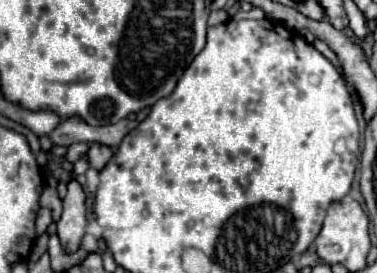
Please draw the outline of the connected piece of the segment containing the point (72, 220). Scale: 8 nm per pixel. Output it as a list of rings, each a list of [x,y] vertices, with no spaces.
[[[72,180],[68,184],[68,194],[62,200],[64,212],[58,222],[58,238],[64,248],[64,252],[74,254],[80,248],[80,242],[84,238],[84,228],[86,228],[86,206],[84,206],[84,190],[82,186]]]

